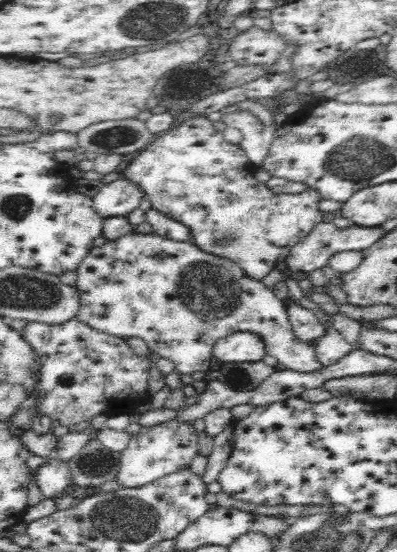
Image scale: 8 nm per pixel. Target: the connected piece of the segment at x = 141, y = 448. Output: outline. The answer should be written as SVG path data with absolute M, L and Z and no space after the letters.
M174 419L151 428L144 427L141 432L131 436L130 442L121 452L116 480L122 484L122 487L140 488L166 474L174 474L182 468L190 468L192 458L198 454L198 432L193 424L183 424Z

